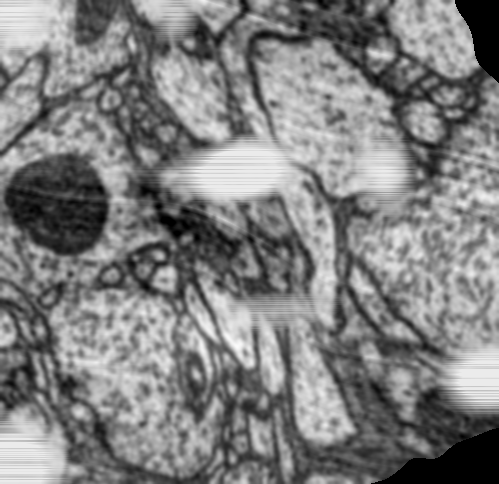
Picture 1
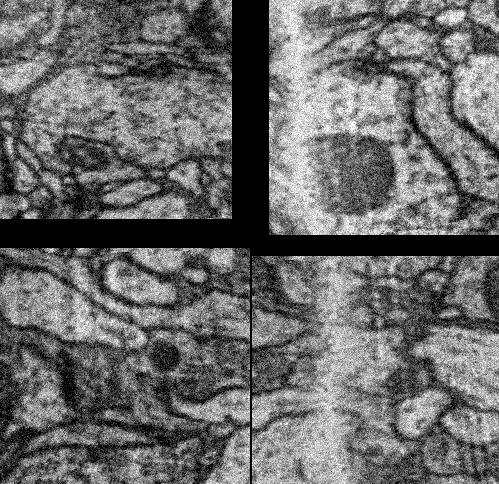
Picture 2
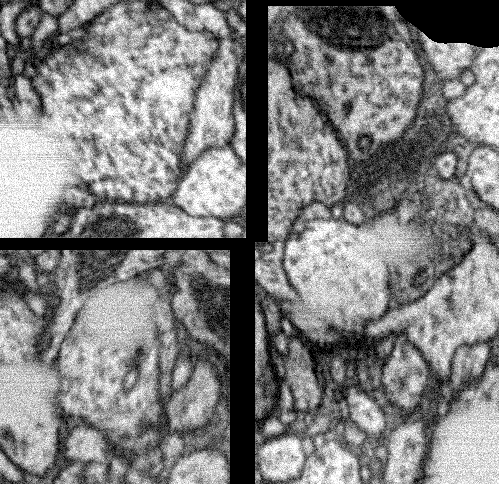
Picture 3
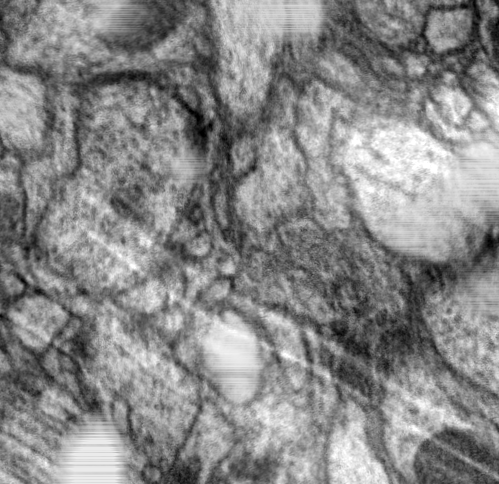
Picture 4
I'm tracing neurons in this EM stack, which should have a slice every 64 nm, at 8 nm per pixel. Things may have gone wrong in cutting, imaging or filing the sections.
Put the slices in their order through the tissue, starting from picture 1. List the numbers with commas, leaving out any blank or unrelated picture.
1, 2, 4, 3

